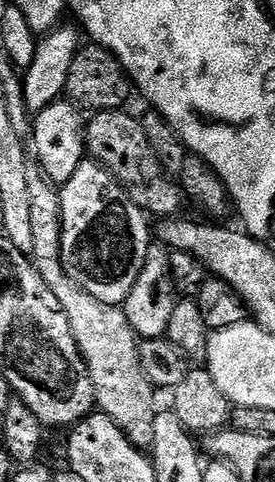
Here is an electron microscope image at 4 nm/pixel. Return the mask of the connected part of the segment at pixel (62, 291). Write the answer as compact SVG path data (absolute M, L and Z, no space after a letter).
M37 167L28 169L28 192L30 196L30 217L32 222L32 251L28 254L34 269L48 283L52 295L66 311L66 318L72 327L72 335L82 352L82 358L94 384L94 400L97 408L106 413L124 431L129 441L143 451L153 445L156 415L159 406L154 406L156 390L148 375L140 367L140 338L134 334L124 311L117 305L100 303L92 299L62 269L62 208L60 193Z

